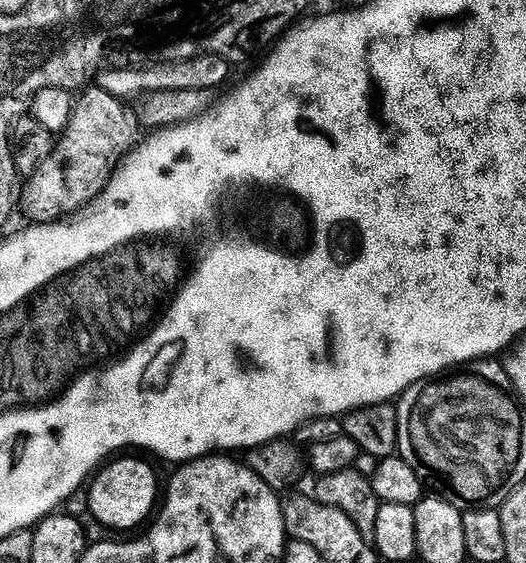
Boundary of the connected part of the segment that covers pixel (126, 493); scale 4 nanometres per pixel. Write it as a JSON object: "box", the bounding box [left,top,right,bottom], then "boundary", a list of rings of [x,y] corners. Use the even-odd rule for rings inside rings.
{"box":[88,458,158,530],"boundary":[[[120,458],[113,460],[118,462],[110,461],[96,471],[88,487],[89,510],[103,525],[113,530],[133,530],[149,513],[152,515],[158,505],[157,474],[141,458]]]}

